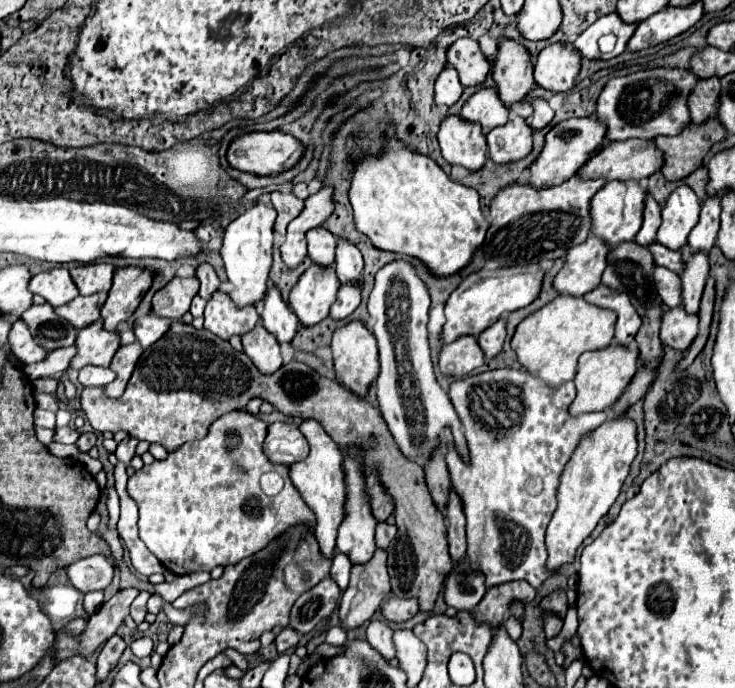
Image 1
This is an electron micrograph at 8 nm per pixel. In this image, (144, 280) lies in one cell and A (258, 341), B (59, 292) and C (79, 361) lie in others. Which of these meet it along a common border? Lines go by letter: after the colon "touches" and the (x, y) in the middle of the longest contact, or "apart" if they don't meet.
A: apart
B: apart
C: touches (105, 327)

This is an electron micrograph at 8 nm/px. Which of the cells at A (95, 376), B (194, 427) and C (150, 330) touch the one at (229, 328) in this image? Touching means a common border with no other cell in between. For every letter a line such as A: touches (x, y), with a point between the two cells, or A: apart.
A: apart
B: touches (214, 334)
C: apart

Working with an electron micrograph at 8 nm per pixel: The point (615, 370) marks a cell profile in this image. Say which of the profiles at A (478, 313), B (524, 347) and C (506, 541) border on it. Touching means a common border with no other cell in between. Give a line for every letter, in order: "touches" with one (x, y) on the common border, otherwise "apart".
A: apart
B: touches (585, 351)
C: touches (574, 399)

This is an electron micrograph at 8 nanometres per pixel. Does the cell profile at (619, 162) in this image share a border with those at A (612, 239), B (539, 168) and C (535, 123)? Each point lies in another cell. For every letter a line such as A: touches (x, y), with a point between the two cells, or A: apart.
A: touches (626, 180)
B: touches (591, 157)
C: apart

